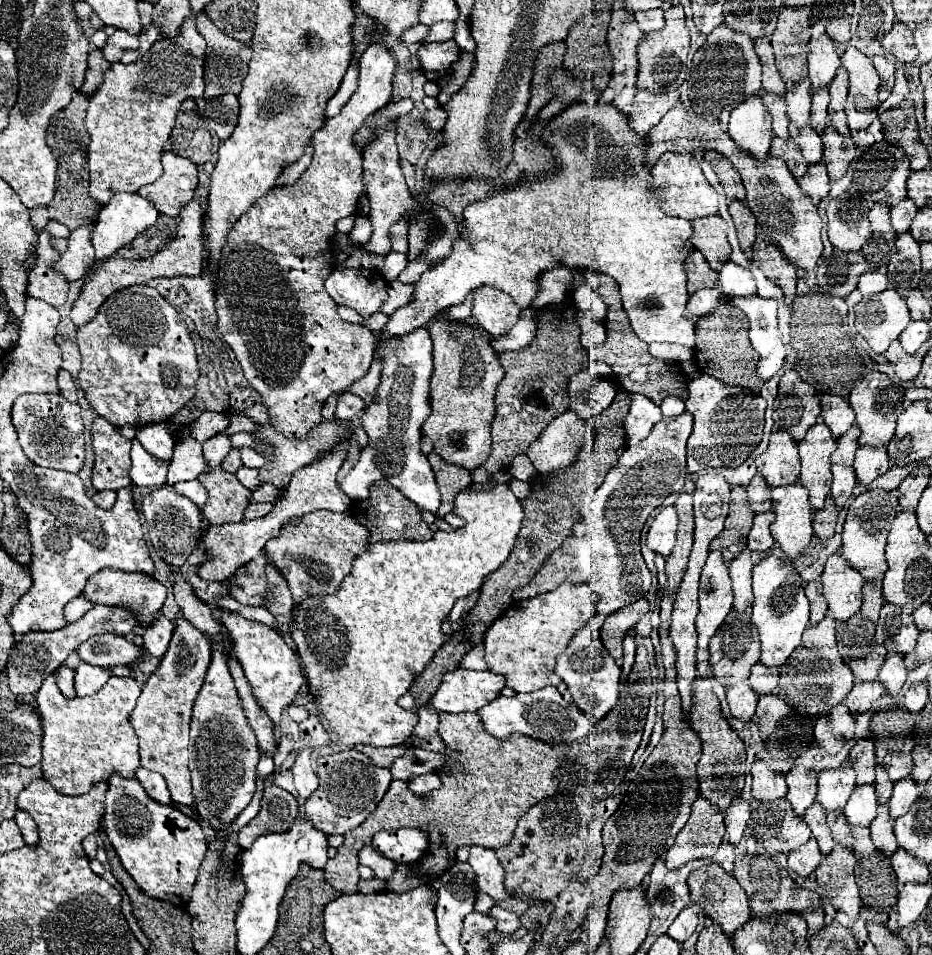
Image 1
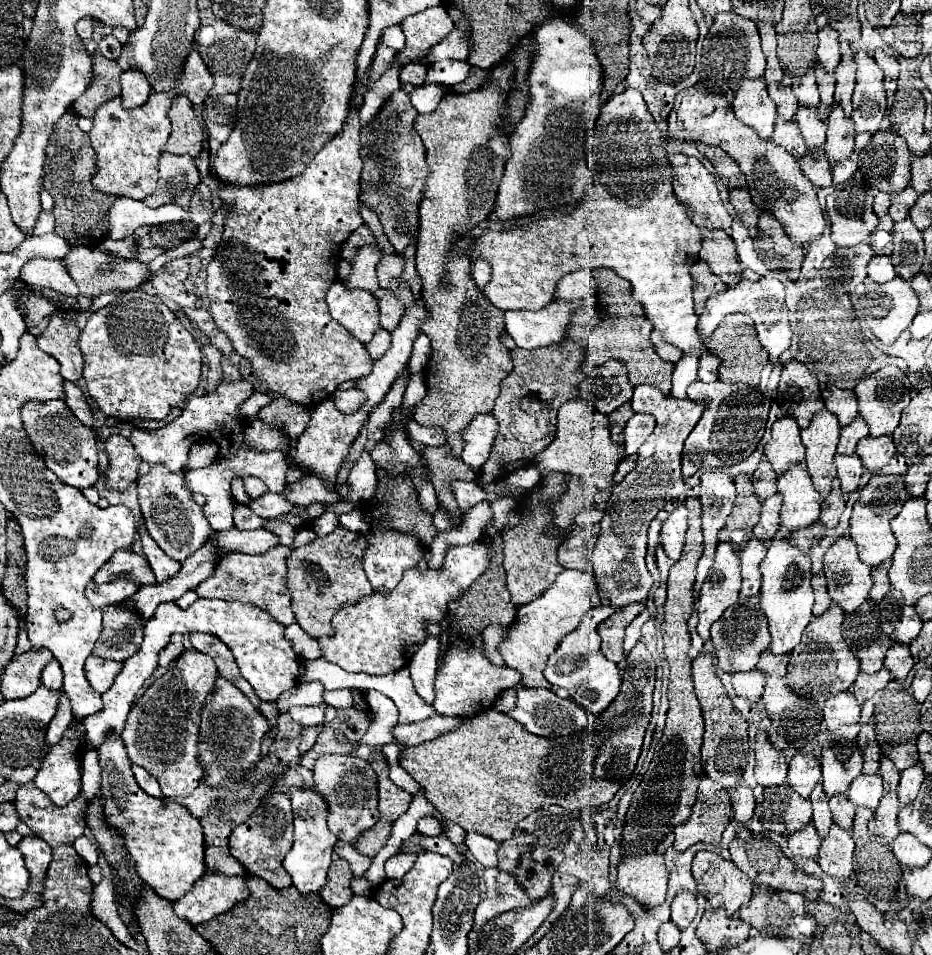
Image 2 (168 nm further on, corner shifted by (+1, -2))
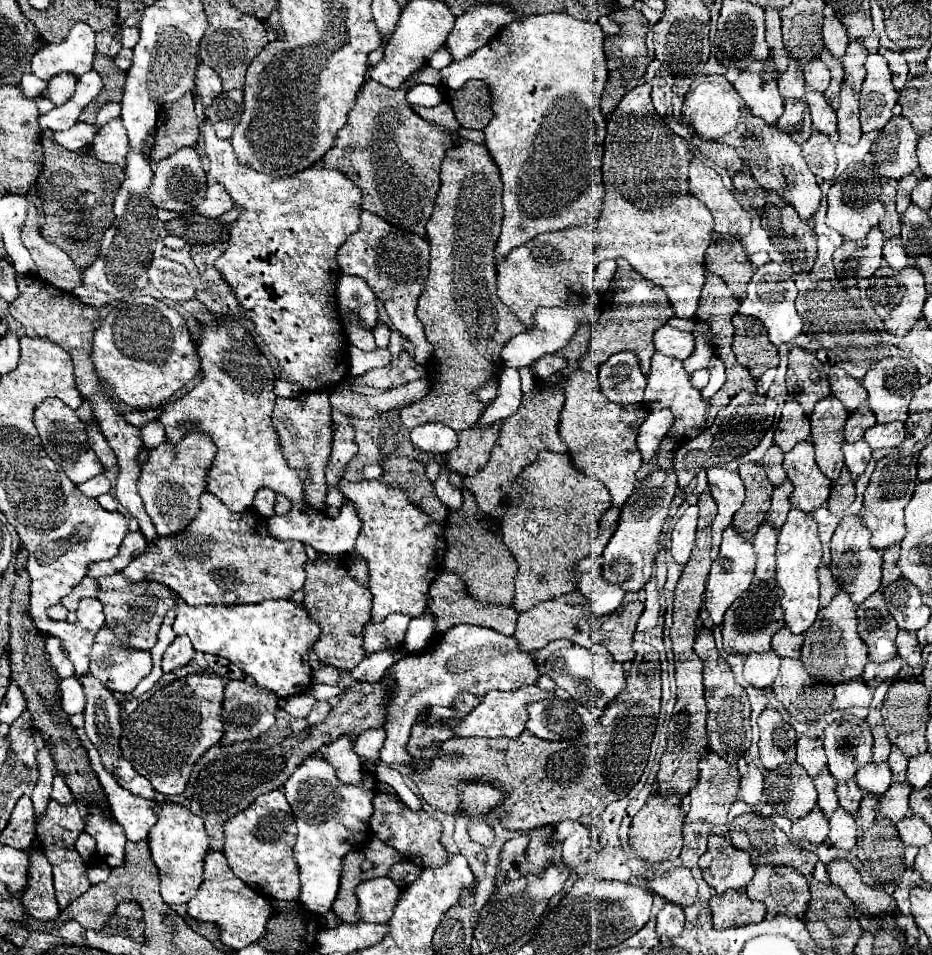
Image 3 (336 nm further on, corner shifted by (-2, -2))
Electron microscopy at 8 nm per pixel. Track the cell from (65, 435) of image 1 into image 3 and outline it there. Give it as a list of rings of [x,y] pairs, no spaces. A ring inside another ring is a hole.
[[[47,398],[43,400],[35,412],[33,412],[33,422],[35,428],[39,432],[43,450],[47,452],[47,456],[59,464],[63,468],[63,472],[69,476],[69,480],[73,484],[81,484],[91,480],[97,474],[103,474],[105,468],[99,464],[99,458],[95,456],[95,452],[89,448],[87,442],[87,432],[85,432],[85,424],[79,420],[77,412],[71,410],[65,402],[61,402],[59,398]]]

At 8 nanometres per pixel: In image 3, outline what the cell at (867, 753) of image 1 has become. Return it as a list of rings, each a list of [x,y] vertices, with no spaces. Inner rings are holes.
[[[871,728],[873,734],[873,762],[875,764],[883,764],[889,758],[889,752],[893,748],[893,744],[889,744],[887,740],[887,732],[883,732],[883,728]]]

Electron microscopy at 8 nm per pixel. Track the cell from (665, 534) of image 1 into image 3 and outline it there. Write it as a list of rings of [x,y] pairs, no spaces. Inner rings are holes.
[[[689,506],[685,510],[685,514],[677,520],[675,528],[673,528],[673,546],[671,546],[671,552],[673,552],[673,558],[675,562],[679,562],[681,566],[687,564],[689,560],[689,554],[693,550],[693,542],[695,542],[695,526],[697,526],[697,506]]]

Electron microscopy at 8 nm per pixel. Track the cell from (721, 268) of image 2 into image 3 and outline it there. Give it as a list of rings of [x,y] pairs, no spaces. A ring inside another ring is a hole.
[[[713,236],[705,254],[705,266],[719,274],[725,284],[743,284],[753,276],[753,266],[739,240],[733,236]]]

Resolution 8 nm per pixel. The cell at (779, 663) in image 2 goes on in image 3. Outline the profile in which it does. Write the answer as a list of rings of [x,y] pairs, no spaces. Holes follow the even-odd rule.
[[[781,628],[771,642],[771,648],[777,652],[777,656],[781,658],[799,658],[801,652],[801,644],[803,644],[803,636],[791,636],[791,632],[787,632],[787,628]]]

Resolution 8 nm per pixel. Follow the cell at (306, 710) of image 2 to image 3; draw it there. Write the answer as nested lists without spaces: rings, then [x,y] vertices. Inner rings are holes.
[[[307,692],[279,700],[279,708],[283,708],[285,712],[289,712],[295,718],[305,718],[313,710],[315,704],[317,704],[317,700],[313,696],[307,696]]]

